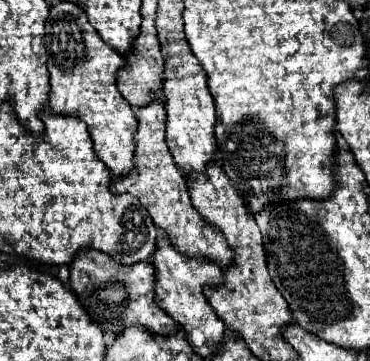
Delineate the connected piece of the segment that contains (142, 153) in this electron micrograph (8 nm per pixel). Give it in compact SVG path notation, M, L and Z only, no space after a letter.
M150 103L142 109L138 109L136 119L138 119L136 169L134 169L132 175L112 181L110 191L130 193L130 195L138 197L142 207L150 213L154 225L164 235L168 235L172 239L174 247L180 253L184 253L188 257L192 255L192 257L208 259L208 261L216 263L218 267L226 269L234 261L234 251L228 247L226 239L222 237L222 233L216 227L204 223L204 219L198 215L198 211L194 209L194 205L190 201L190 191L188 191L186 177L178 171L170 151L166 147L166 139L164 139L164 127L166 127L164 103Z

